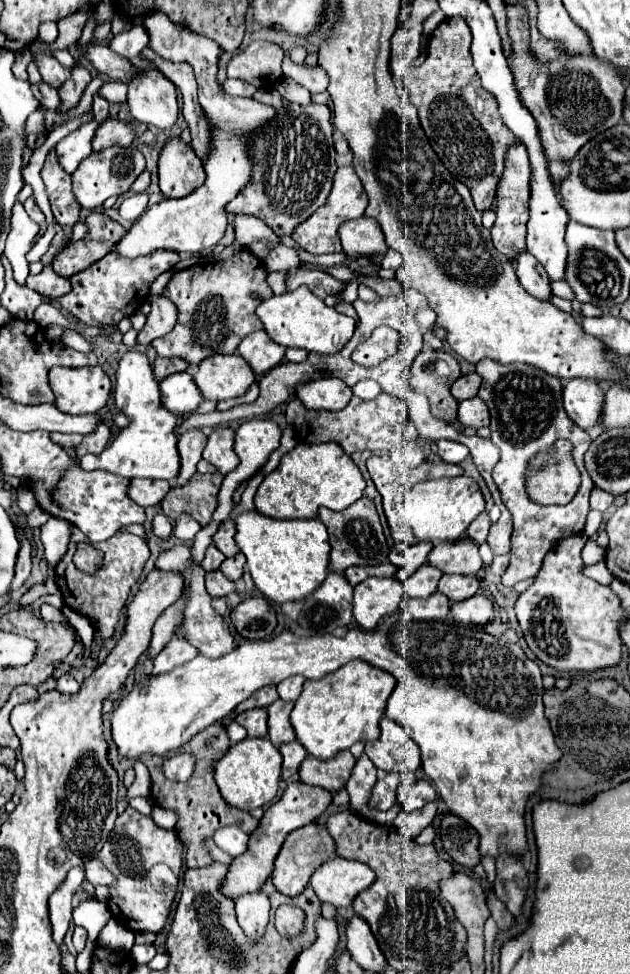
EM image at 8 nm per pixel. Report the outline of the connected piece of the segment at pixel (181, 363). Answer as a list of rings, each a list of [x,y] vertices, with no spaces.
[[[159,358],[153,364],[153,374],[157,380],[163,380],[169,374],[175,372],[185,372],[189,368],[189,362],[185,358]]]

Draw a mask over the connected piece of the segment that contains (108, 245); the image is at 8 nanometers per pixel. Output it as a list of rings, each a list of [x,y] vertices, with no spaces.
[[[93,212],[87,216],[85,224],[89,234],[83,240],[67,244],[67,248],[55,258],[55,272],[63,278],[71,278],[101,260],[125,236],[125,228],[105,214]]]

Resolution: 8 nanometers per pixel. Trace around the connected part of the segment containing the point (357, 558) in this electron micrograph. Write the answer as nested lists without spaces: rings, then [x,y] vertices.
[[[363,496],[355,504],[351,504],[343,512],[331,512],[329,508],[319,510],[319,520],[329,530],[329,544],[331,544],[331,570],[345,572],[349,566],[375,566],[387,562],[389,546],[383,536],[383,528],[379,522],[379,514],[371,498]]]

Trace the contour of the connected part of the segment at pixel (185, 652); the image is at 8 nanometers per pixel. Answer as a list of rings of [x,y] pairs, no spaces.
[[[171,638],[171,642],[165,646],[165,650],[153,660],[153,676],[161,676],[171,672],[177,666],[183,666],[185,662],[193,660],[199,652],[189,644],[183,642],[183,638]]]

